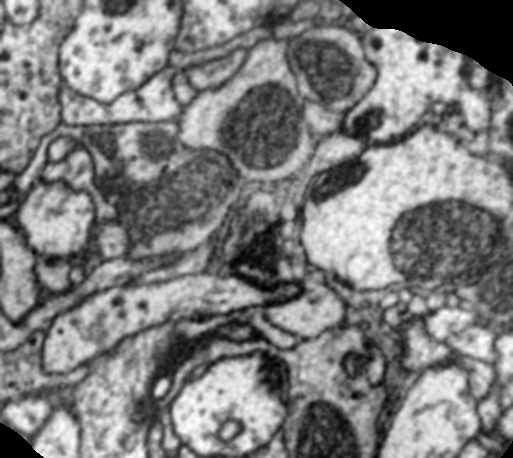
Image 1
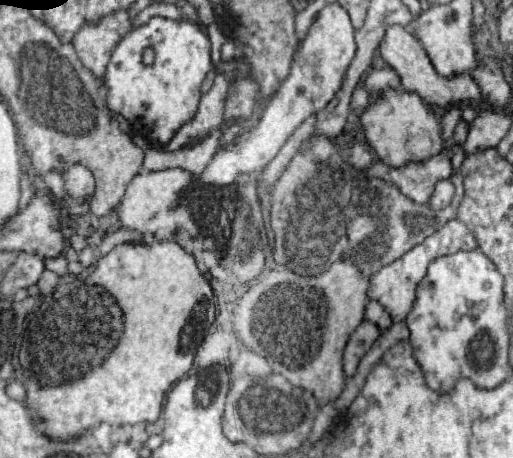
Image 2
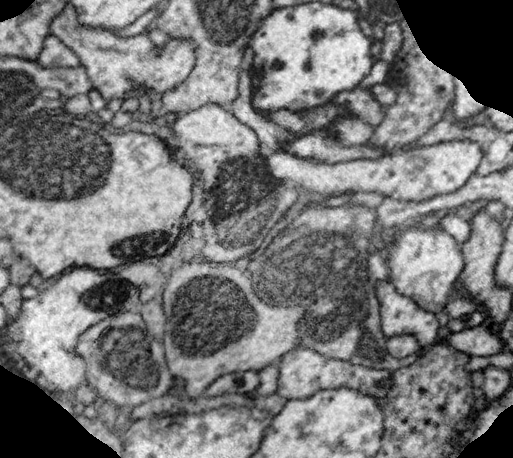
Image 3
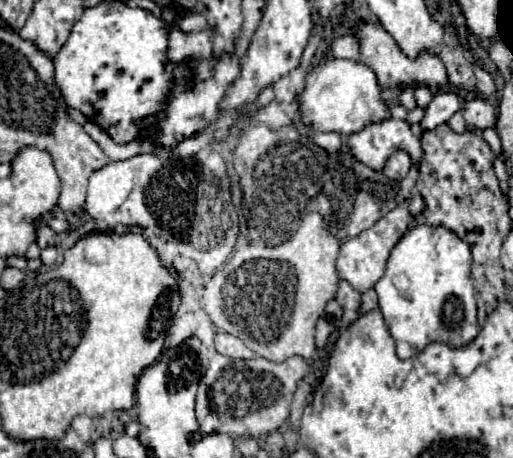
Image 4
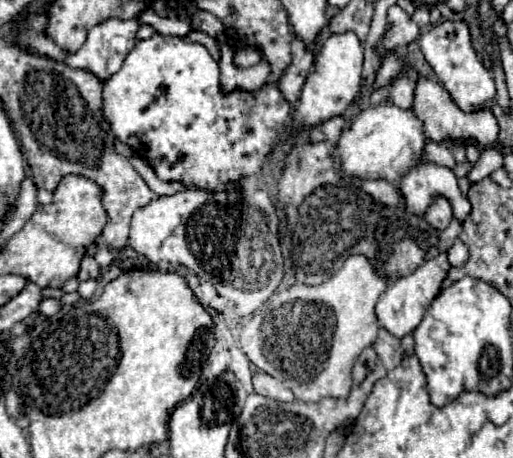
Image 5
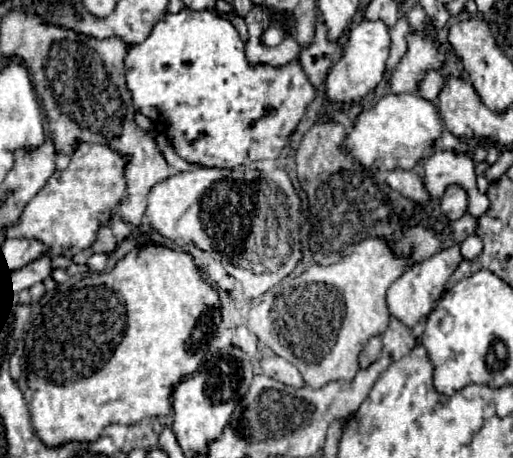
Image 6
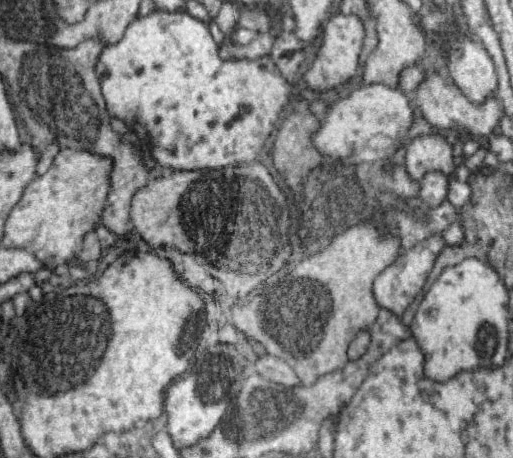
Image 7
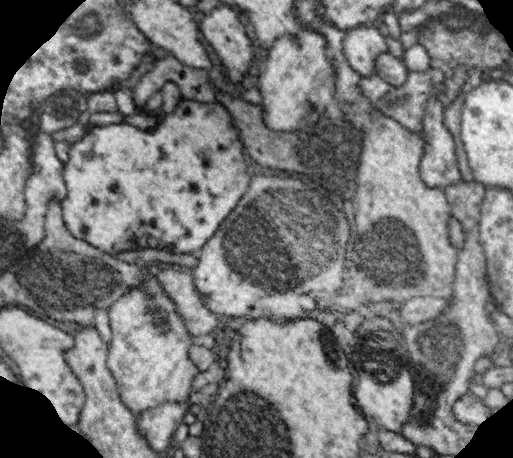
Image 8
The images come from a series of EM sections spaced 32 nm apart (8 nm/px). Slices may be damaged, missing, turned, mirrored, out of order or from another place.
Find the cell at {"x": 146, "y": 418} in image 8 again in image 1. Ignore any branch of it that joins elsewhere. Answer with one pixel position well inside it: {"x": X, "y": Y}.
{"x": 476, "y": 341}

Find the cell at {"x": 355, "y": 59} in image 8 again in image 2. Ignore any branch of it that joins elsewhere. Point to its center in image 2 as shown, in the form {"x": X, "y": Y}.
{"x": 417, "y": 181}

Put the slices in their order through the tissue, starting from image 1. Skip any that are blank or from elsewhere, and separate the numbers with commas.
1, 2, 3, 4, 5, 6, 7, 8

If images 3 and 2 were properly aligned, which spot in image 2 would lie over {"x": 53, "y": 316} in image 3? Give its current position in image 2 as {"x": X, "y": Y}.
{"x": 190, "y": 440}

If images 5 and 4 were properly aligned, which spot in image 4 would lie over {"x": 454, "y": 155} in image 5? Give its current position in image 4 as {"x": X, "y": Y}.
{"x": 407, "y": 105}

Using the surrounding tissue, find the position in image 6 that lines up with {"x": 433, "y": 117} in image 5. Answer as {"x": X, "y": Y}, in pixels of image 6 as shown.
{"x": 455, "y": 109}

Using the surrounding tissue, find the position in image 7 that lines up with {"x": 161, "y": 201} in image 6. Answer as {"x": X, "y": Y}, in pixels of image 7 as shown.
{"x": 142, "y": 205}

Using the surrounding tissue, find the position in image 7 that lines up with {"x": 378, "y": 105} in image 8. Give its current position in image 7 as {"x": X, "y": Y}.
{"x": 398, "y": 201}

